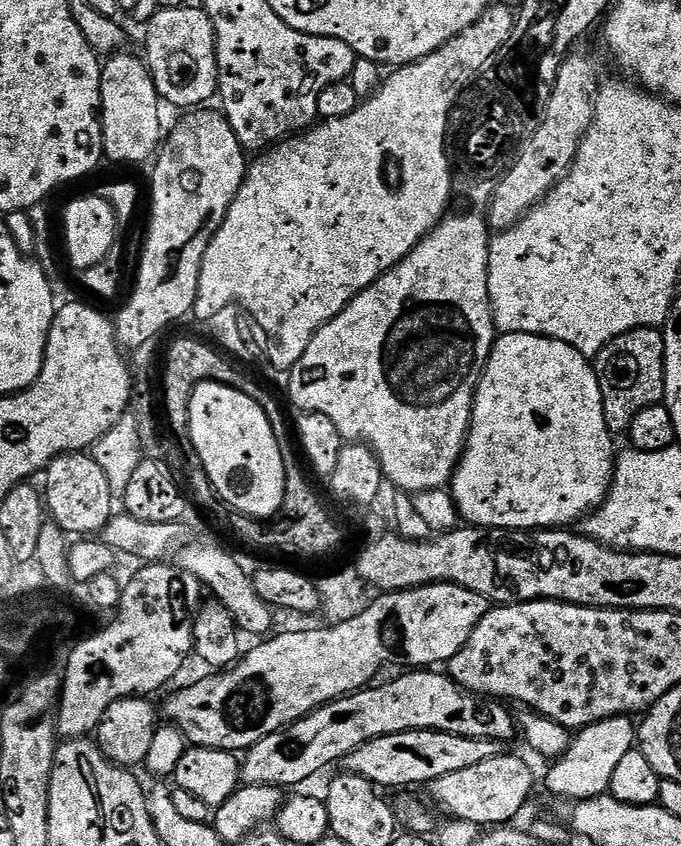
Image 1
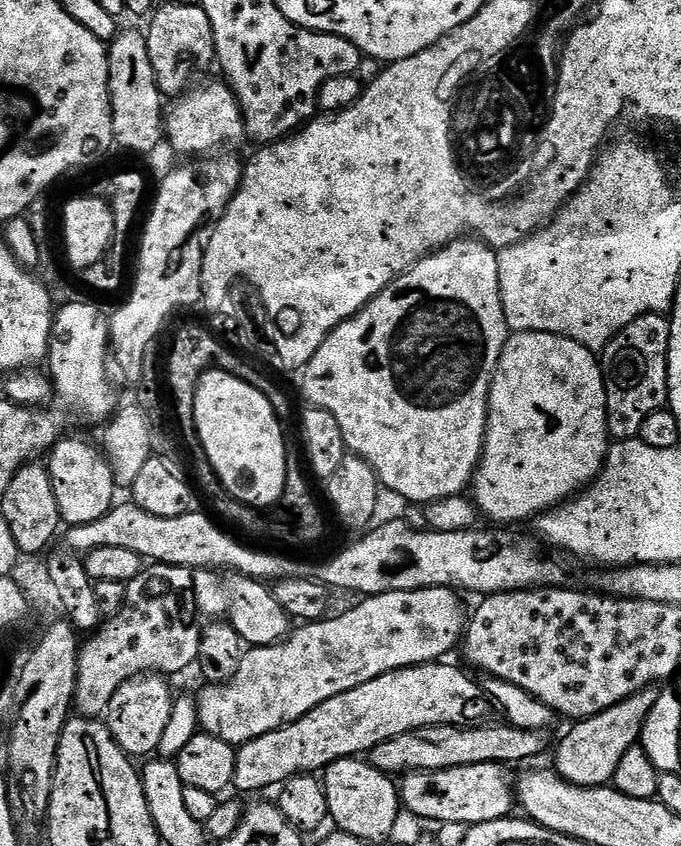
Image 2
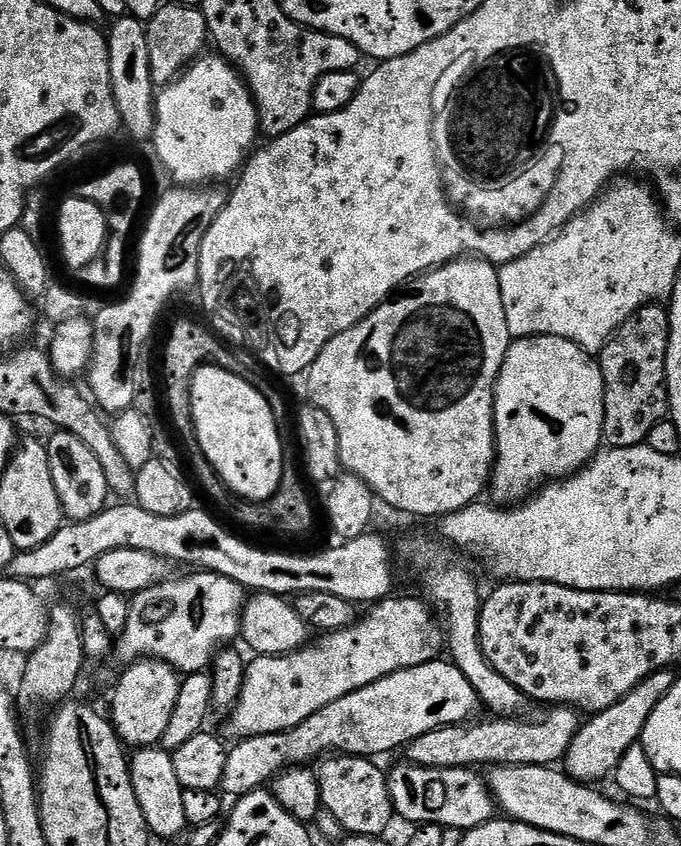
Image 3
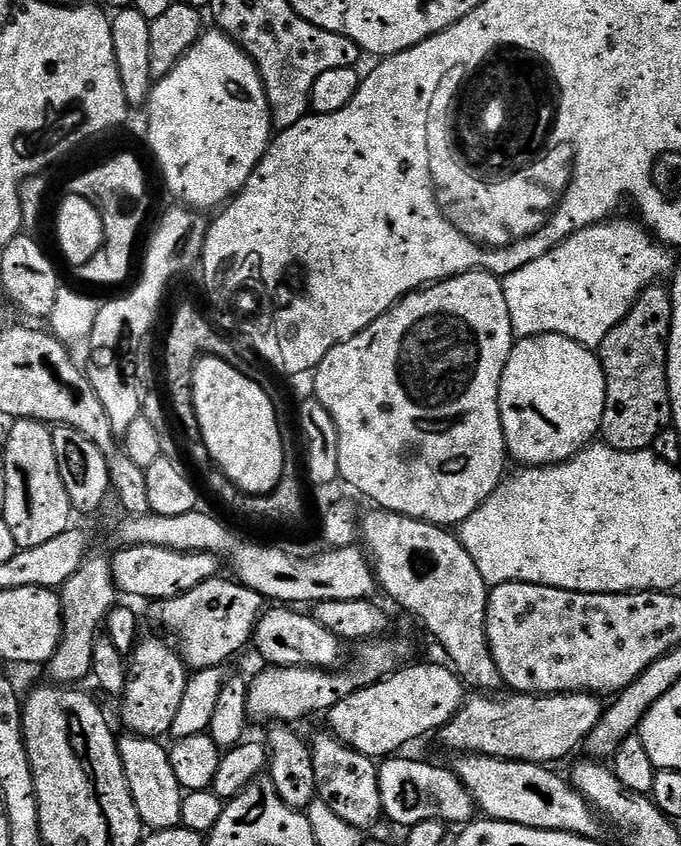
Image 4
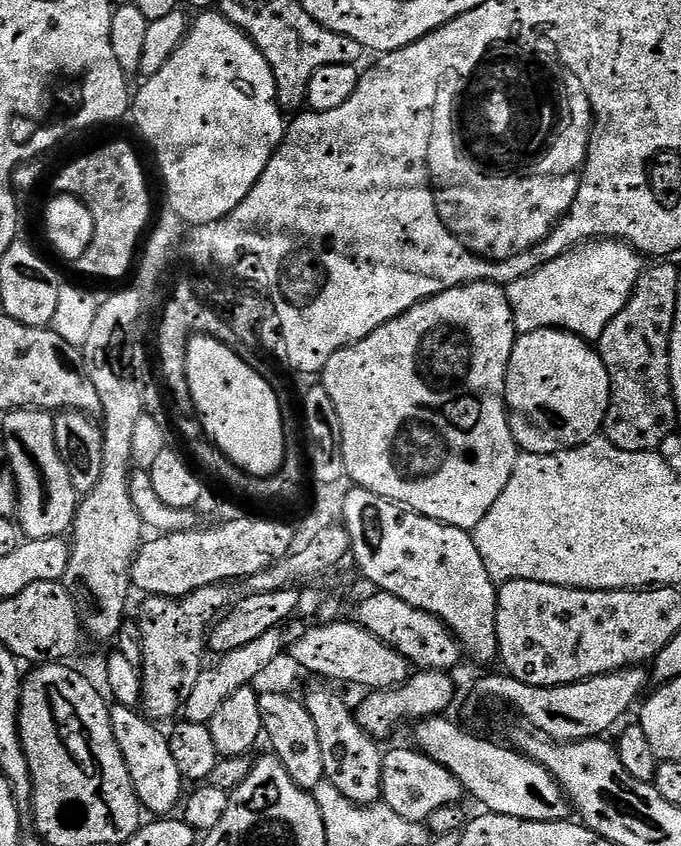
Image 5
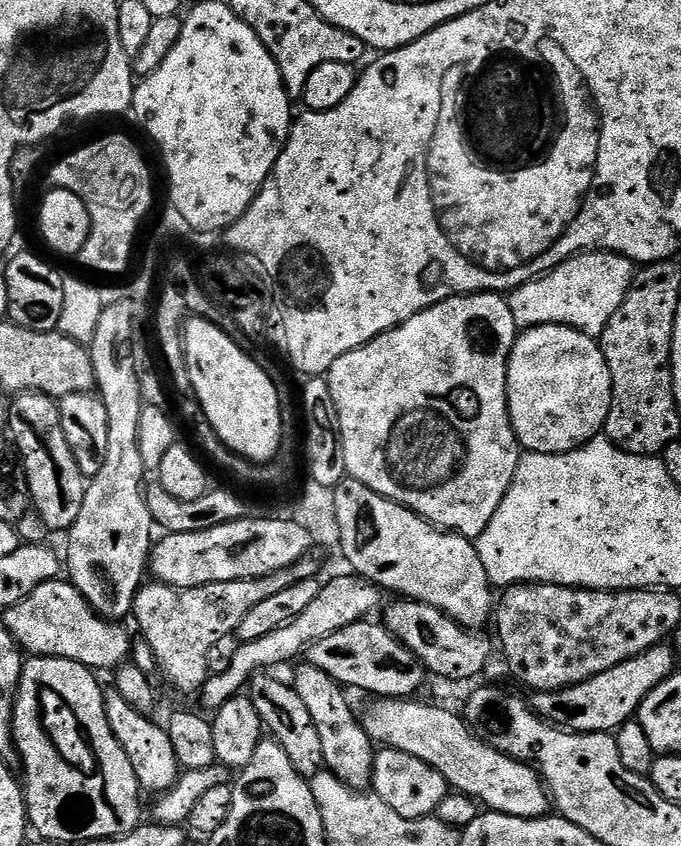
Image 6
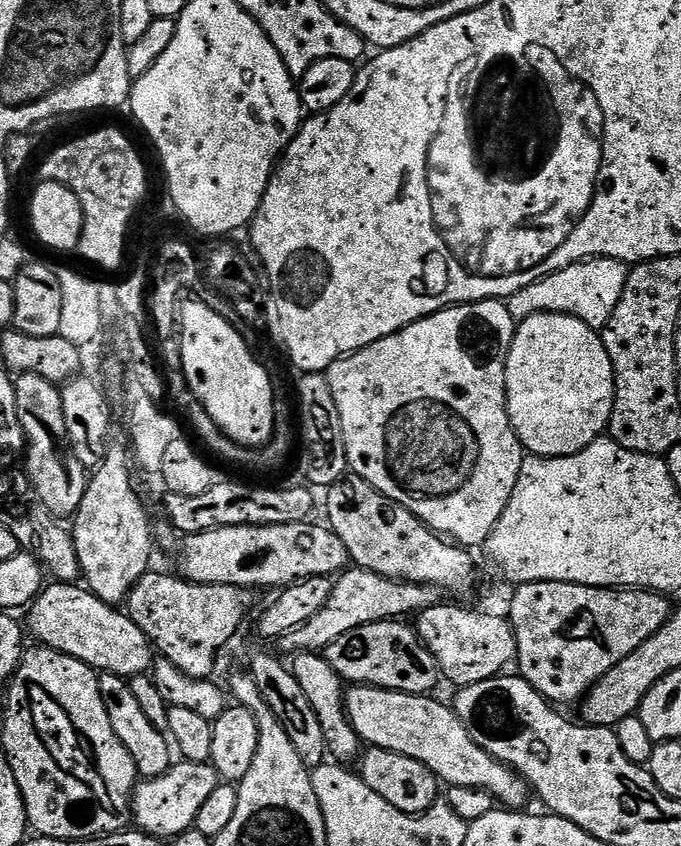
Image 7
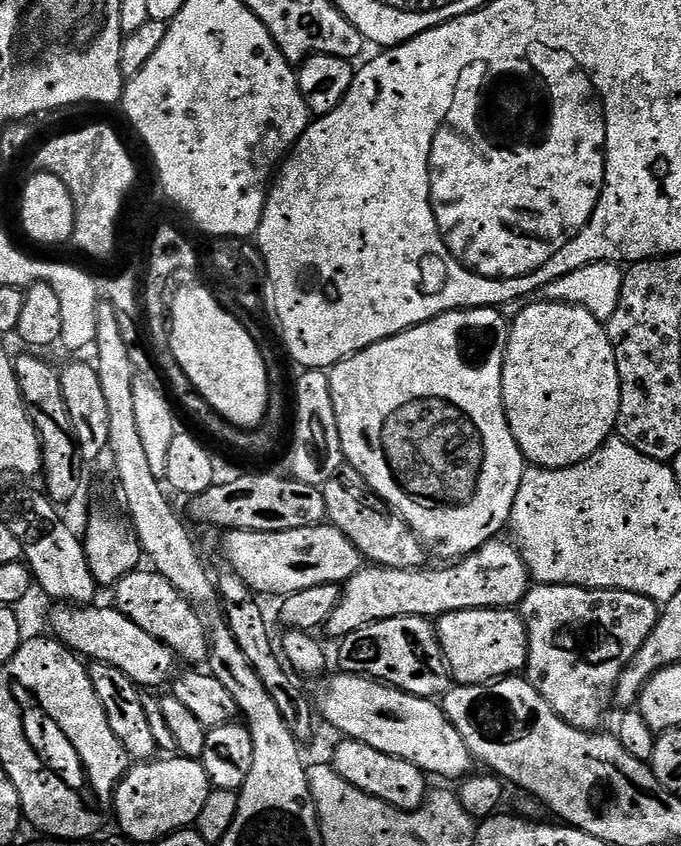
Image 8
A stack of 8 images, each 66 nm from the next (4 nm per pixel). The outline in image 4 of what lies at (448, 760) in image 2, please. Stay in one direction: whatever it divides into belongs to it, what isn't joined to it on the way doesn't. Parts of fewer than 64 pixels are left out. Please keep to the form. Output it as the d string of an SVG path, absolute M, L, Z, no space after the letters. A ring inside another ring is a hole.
M554 692L551 694L476 694L465 699L451 721L439 729L438 737L456 754L494 756L499 760L521 760L527 764L555 765L555 760L564 760L576 747L583 745L588 736L604 717L605 702L591 692Z

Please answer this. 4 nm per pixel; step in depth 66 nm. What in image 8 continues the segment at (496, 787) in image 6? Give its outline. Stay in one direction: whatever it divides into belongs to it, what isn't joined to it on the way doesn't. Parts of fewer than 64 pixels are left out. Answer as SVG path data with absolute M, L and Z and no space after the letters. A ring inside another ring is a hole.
M343 670L337 673L337 676L327 677L328 685L324 688L320 704L318 700L318 712L329 720L326 720L327 723L339 731L341 737L360 740L382 754L402 758L433 777L463 778L473 771L472 751L435 699L391 688L370 676L357 676L354 672Z

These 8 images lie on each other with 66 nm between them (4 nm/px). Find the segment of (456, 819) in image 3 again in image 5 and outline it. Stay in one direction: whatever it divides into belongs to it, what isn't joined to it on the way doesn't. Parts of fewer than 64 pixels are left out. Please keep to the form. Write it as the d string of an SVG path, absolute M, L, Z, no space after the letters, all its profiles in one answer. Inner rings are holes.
M396 748L393 752L390 750L384 752L384 765L382 766L383 803L388 804L390 810L394 810L394 814L402 814L402 818L421 822L427 821L428 816L434 814L434 810L442 810L448 804L459 805L461 803L460 796L463 797L465 791L458 782L458 778L454 778L454 774L450 774L450 770L438 766L438 762L434 762L423 752L409 748Z

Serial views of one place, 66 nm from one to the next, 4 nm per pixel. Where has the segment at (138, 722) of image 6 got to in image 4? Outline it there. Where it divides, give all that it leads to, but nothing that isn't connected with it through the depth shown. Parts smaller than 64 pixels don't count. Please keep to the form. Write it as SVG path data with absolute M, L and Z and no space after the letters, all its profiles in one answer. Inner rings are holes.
M124 734L119 737L120 757L126 774L126 782L132 791L134 806L142 818L145 829L175 828L180 824L185 789L174 778L174 766L170 766L168 748L151 736Z

